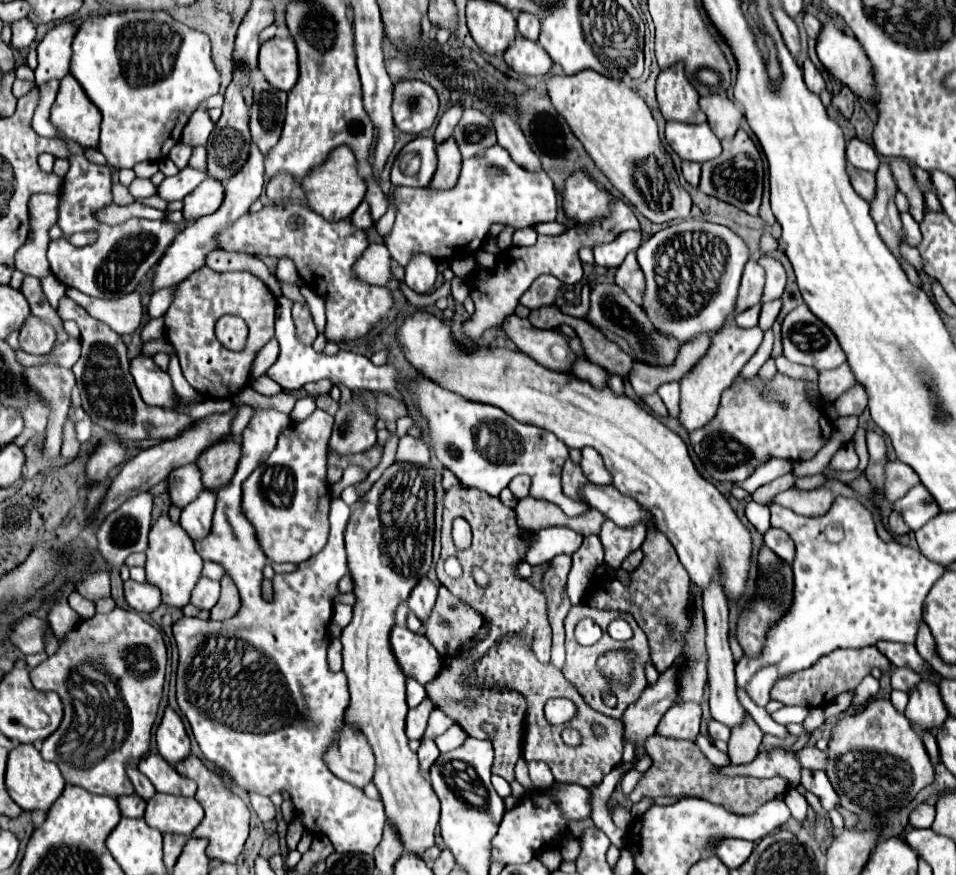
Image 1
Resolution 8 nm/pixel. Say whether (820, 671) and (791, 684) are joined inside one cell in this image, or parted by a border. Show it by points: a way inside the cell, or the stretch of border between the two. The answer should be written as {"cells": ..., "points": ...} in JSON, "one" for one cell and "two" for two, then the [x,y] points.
{"cells":"one","points":[[804,676]]}

